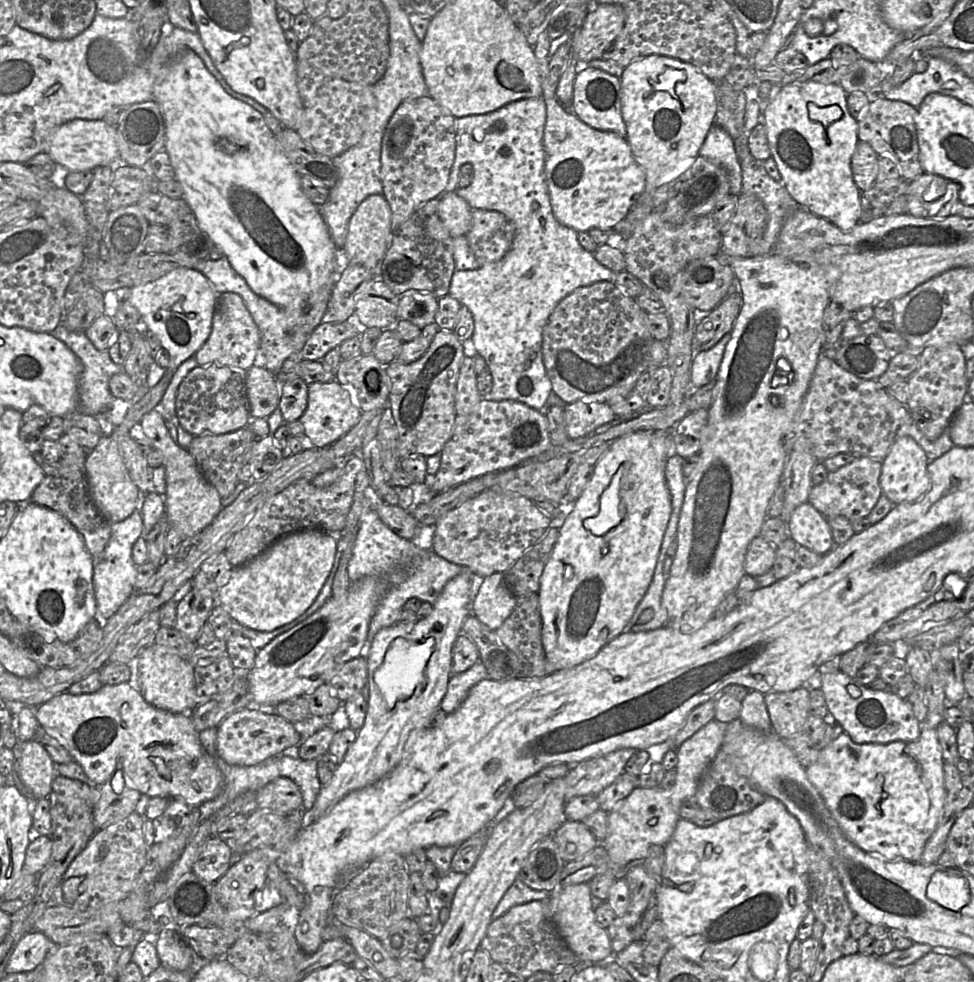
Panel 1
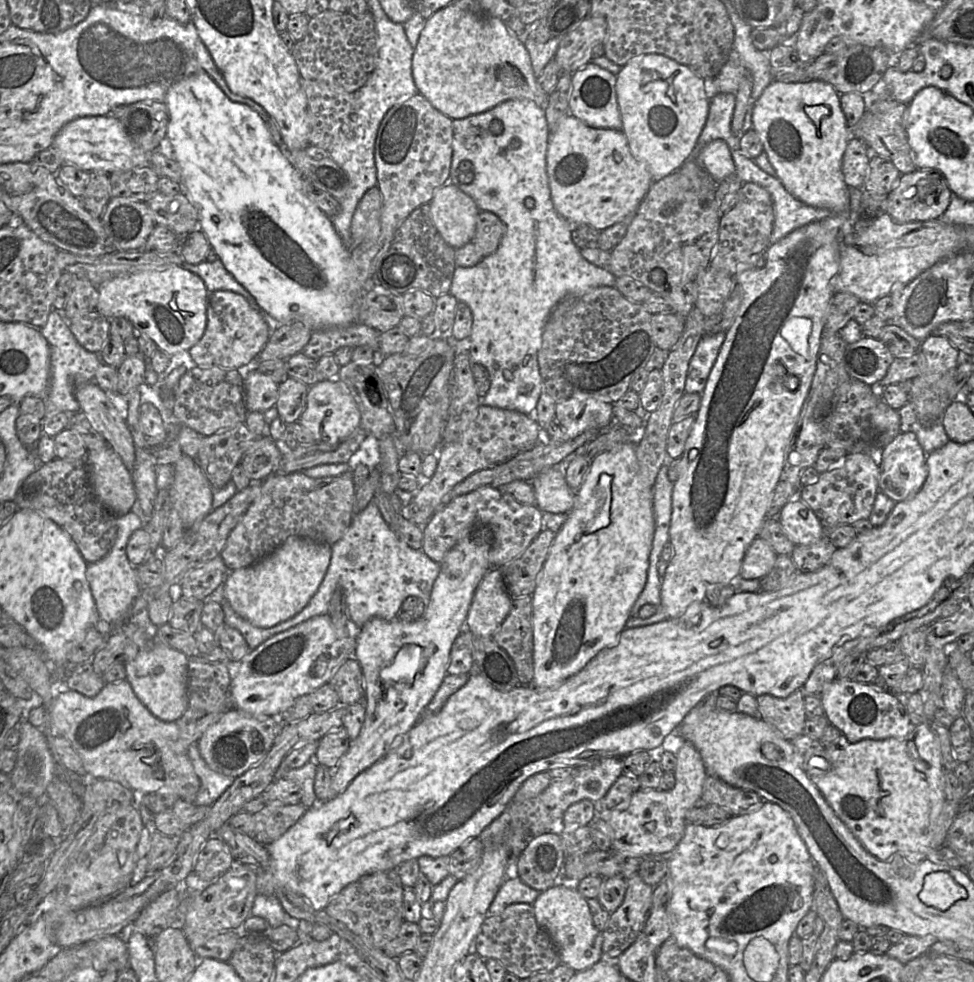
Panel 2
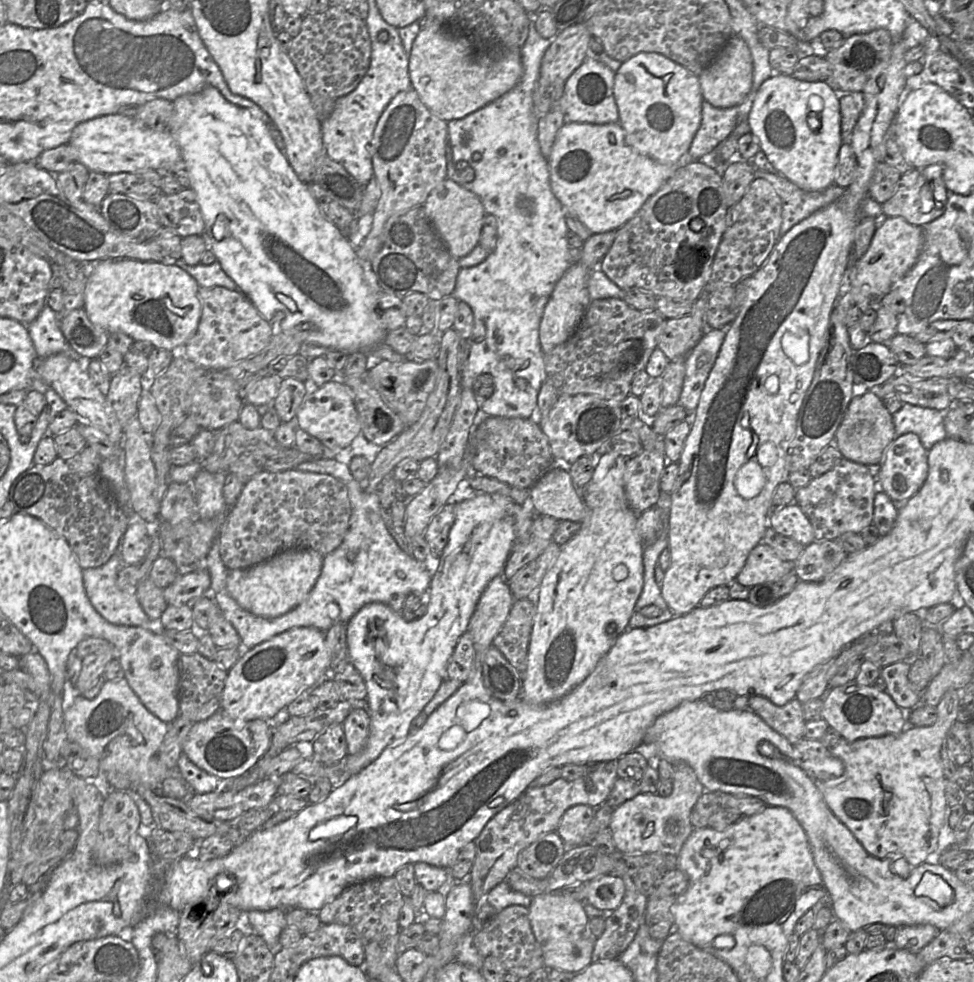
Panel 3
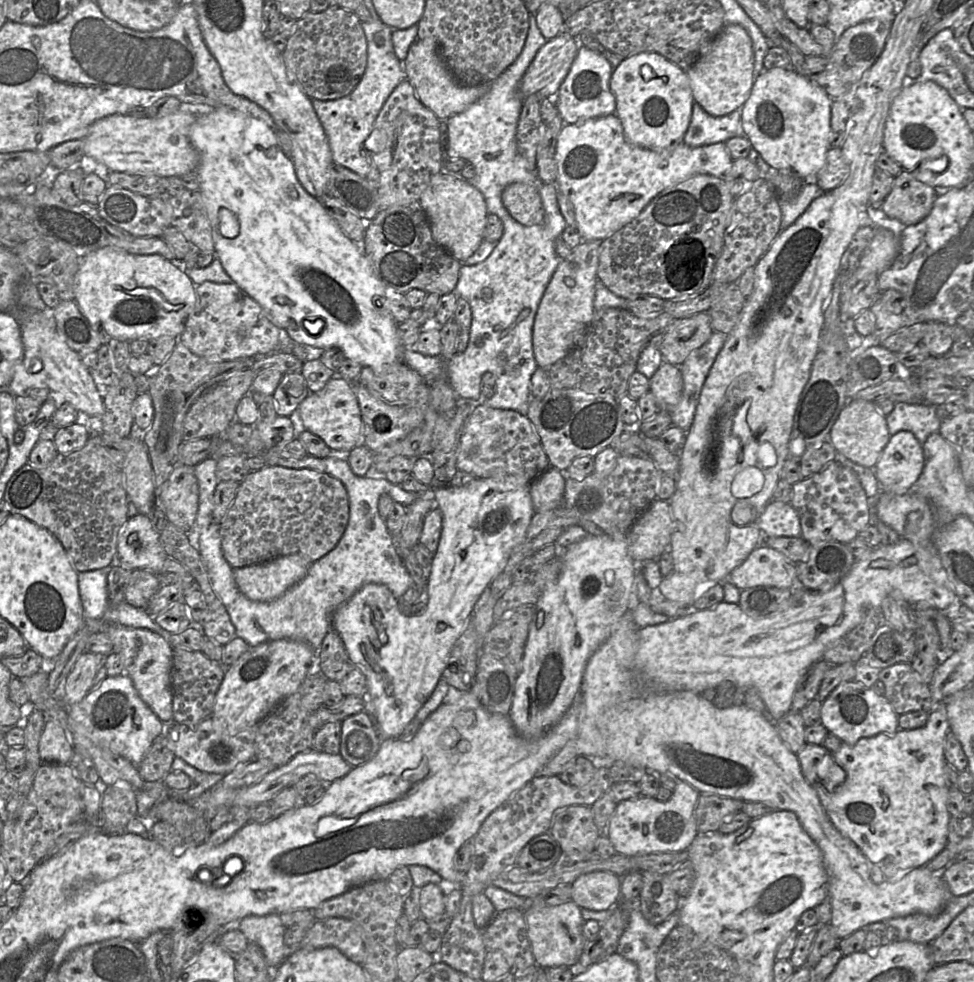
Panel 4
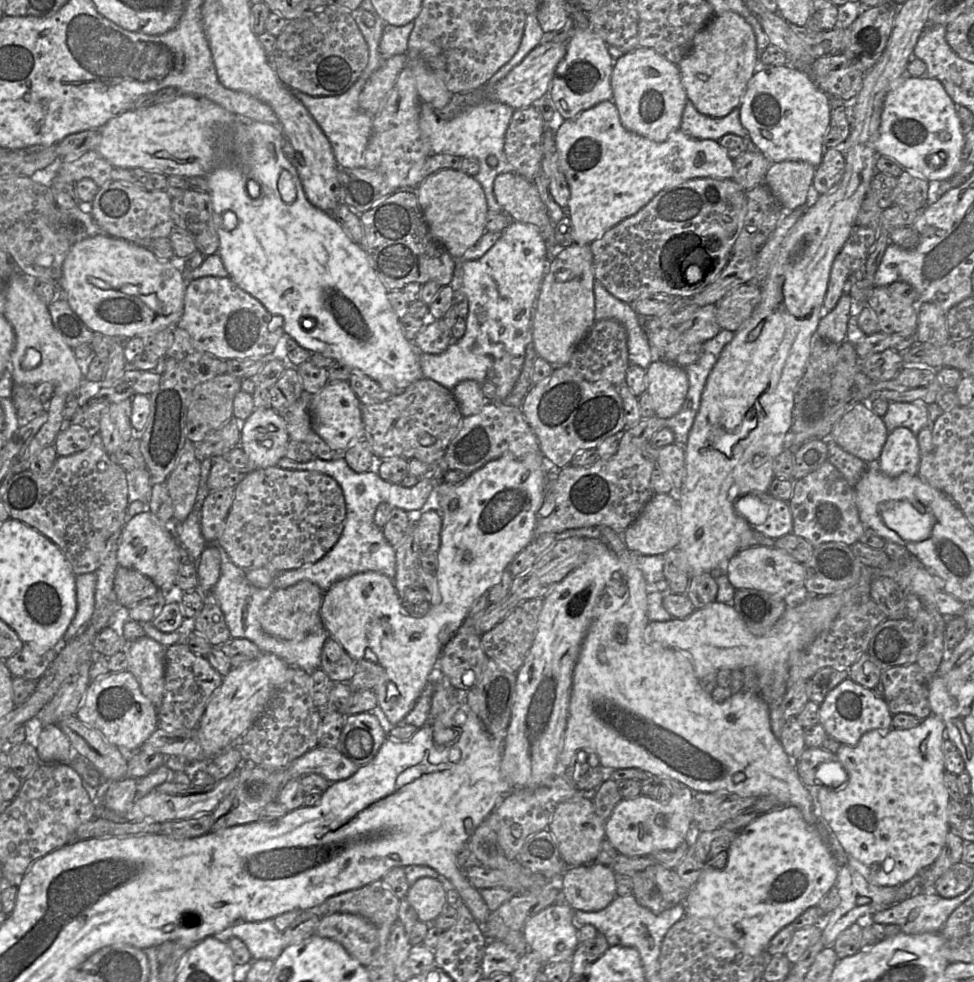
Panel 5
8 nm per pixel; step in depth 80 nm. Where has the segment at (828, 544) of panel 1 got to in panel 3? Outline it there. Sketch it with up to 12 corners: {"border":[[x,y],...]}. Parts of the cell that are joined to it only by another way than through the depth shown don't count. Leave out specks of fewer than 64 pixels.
{"border":[[795,502],[774,508],[768,526],[804,547],[815,541]]}

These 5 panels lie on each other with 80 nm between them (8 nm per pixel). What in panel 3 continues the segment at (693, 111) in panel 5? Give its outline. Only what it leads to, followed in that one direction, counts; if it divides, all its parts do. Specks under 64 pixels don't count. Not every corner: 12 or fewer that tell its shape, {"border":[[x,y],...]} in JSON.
{"border":[[751,92],[734,107],[702,102],[701,125],[688,151],[695,161],[710,153],[747,119]]}

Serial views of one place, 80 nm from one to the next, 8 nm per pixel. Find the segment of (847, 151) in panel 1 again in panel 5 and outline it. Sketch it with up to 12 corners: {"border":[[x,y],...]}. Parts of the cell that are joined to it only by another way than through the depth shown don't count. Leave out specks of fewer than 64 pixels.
{"border":[[790,64],[759,65],[740,120],[771,163],[818,167],[830,97]]}

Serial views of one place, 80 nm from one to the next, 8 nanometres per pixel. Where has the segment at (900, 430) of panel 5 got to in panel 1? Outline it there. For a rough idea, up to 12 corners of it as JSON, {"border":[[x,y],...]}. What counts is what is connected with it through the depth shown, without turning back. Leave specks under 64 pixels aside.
{"border":[[910,435],[882,460],[882,494],[915,502],[930,488],[929,458]]}

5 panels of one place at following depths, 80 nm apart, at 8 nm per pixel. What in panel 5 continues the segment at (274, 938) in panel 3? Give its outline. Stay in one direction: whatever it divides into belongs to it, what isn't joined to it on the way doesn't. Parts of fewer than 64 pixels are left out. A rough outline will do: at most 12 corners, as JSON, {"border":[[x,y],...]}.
{"border":[[273,919],[239,922],[231,936],[254,960],[275,961],[286,947]]}

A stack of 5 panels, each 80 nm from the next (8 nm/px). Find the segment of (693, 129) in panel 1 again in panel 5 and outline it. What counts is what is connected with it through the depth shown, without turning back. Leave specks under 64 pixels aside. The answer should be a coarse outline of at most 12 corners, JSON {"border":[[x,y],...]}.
{"border":[[650,48],[613,63],[627,130],[664,142],[688,99],[677,65]]}

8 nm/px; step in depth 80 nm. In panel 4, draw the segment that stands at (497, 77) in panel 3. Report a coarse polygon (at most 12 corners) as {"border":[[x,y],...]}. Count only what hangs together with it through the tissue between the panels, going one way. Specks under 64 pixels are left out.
{"border":[[434,38],[403,61],[420,102],[442,121],[466,110],[489,84],[459,83]]}

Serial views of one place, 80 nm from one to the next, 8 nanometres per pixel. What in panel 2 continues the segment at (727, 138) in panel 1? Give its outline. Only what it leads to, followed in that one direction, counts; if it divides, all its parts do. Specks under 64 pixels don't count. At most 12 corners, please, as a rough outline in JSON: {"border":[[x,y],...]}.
{"border":[[722,139],[703,147],[695,160],[714,182],[736,173]]}

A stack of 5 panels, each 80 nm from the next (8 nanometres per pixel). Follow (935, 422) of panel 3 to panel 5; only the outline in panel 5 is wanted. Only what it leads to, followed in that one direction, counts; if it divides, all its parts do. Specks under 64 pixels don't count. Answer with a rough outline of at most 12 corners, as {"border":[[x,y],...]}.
{"border":[[922,401],[889,402],[887,431],[906,427],[917,436],[931,425]]}

